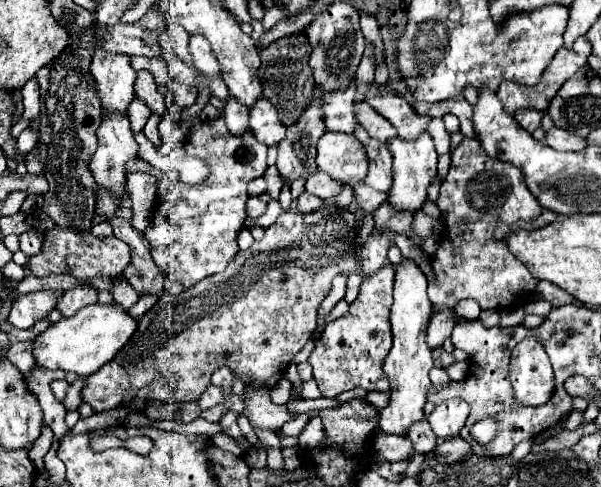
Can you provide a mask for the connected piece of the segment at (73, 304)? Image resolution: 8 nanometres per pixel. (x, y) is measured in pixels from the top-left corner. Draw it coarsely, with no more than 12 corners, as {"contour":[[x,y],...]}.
{"contour":[[94,287],[64,291],[56,307],[62,317],[96,303]]}

